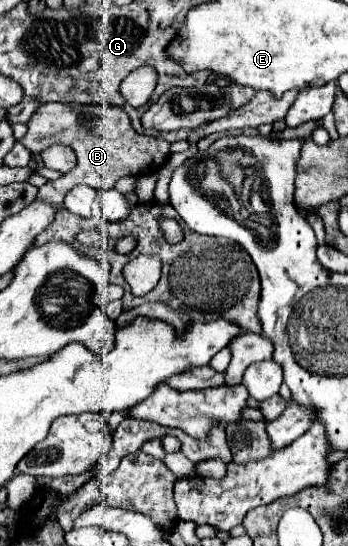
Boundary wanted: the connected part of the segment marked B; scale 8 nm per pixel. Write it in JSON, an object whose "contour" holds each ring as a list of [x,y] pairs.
{"contour":[[[45,103],[35,109],[33,117],[29,119],[27,135],[21,139],[21,143],[33,153],[41,153],[51,145],[67,145],[75,151],[76,166],[69,173],[39,188],[37,199],[47,199],[49,203],[57,205],[63,205],[67,191],[75,185],[83,183],[93,189],[113,189],[117,179],[125,175],[153,173],[165,165],[169,157],[169,143],[165,139],[137,135],[133,127],[129,127],[129,117],[125,111],[109,105],[69,107],[63,103]]]}

